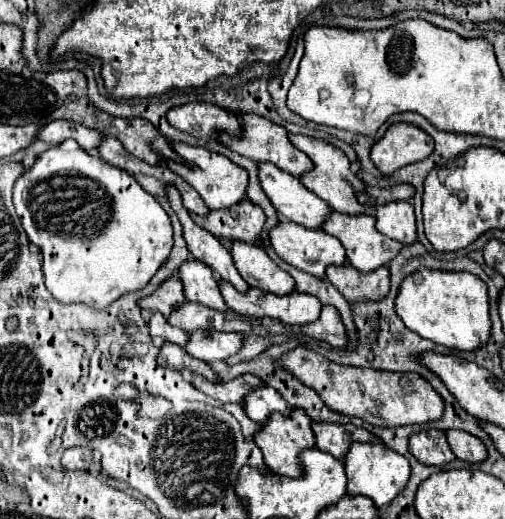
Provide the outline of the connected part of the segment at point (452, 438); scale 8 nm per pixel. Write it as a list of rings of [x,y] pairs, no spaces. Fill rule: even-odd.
[[[446,431],[448,443],[452,453],[468,463],[480,463],[484,457],[488,457],[488,451],[484,449],[484,443],[478,437],[472,437],[464,431]]]

